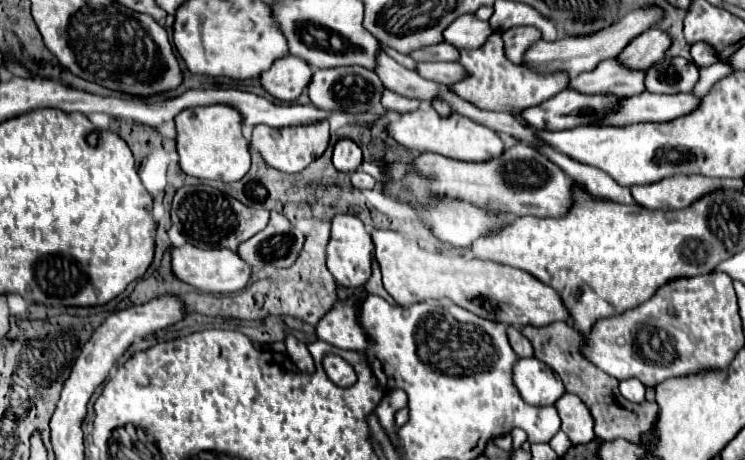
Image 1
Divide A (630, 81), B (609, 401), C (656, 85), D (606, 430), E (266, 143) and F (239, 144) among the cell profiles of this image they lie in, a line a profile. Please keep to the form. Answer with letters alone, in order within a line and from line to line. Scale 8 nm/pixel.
A
B D
C
E
F

